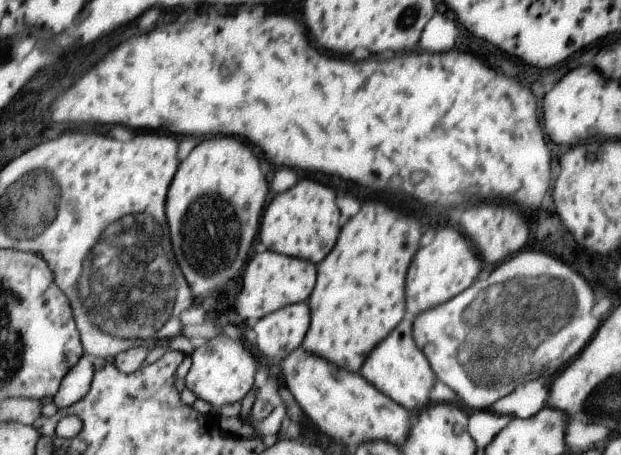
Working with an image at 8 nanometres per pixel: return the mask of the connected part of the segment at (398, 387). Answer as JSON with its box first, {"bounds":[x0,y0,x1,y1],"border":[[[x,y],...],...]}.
{"bounds":[359,320,436,414],"border":[[[403,320],[403,326],[399,326],[399,330],[395,330],[395,334],[391,334],[391,338],[387,338],[387,342],[383,342],[383,346],[379,346],[379,350],[375,350],[371,358],[367,358],[367,366],[363,366],[359,374],[363,374],[367,382],[375,382],[375,386],[379,386],[383,394],[391,394],[393,402],[410,412],[413,410],[412,413],[415,414],[425,408],[436,378],[427,359],[415,346],[411,332],[412,322]]]}

